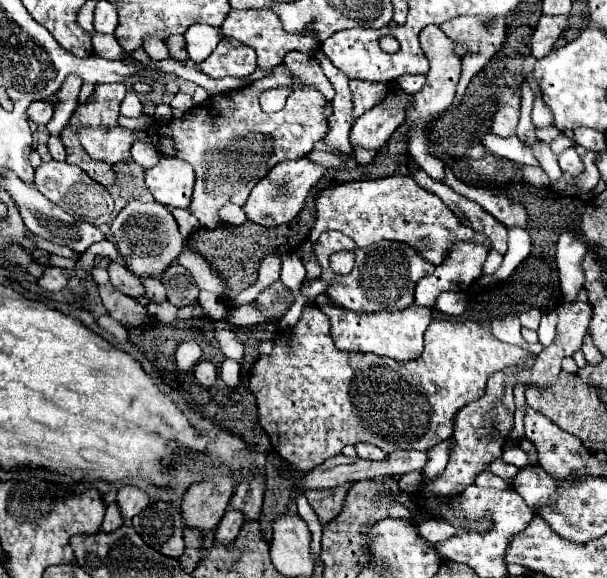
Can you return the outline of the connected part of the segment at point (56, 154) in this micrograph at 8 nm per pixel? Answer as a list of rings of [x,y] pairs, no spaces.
[[[51,136],[49,142],[47,142],[47,148],[49,148],[53,160],[65,160],[65,148],[63,148],[63,144],[61,144],[60,137]]]

